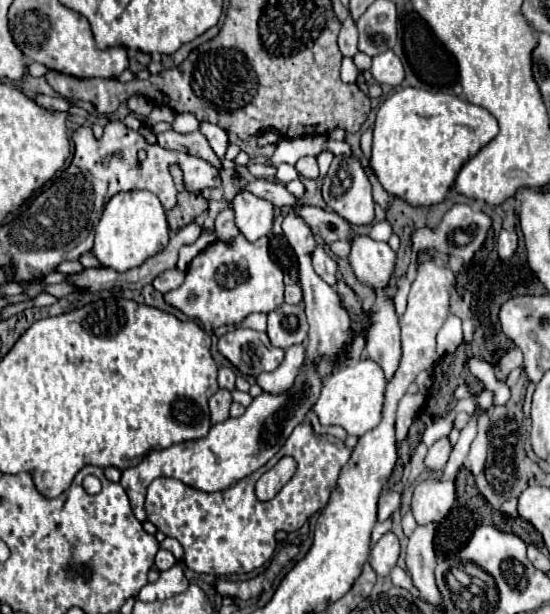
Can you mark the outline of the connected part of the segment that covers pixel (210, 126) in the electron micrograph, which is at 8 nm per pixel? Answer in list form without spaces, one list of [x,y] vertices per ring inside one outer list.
[[[202,121],[200,123],[200,133],[208,139],[210,147],[214,149],[214,153],[222,159],[224,153],[226,153],[226,145],[228,145],[228,135],[222,127],[214,125],[214,123],[208,123],[208,121]]]

